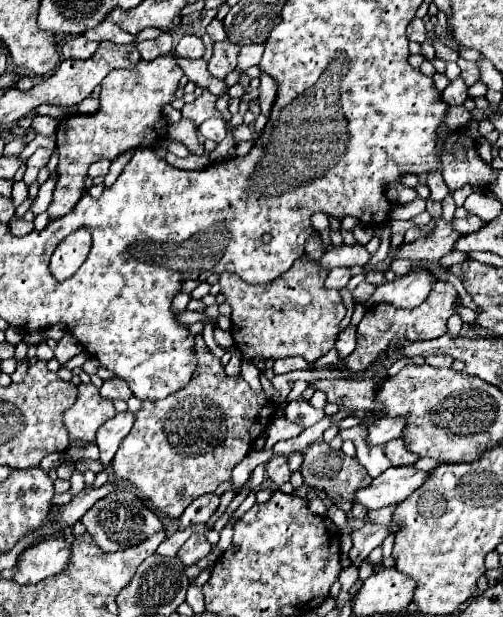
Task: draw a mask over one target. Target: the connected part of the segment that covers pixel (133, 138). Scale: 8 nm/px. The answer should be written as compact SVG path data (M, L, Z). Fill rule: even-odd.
M171 54L157 60L141 60L133 70L113 70L101 82L101 108L95 114L65 116L57 126L57 188L53 202L49 204L49 216L61 218L71 212L77 202L73 200L75 190L85 190L87 168L97 160L115 160L119 154L135 148L151 148L157 142L167 140L167 118L163 108L175 100L175 90L183 70L177 66Z

